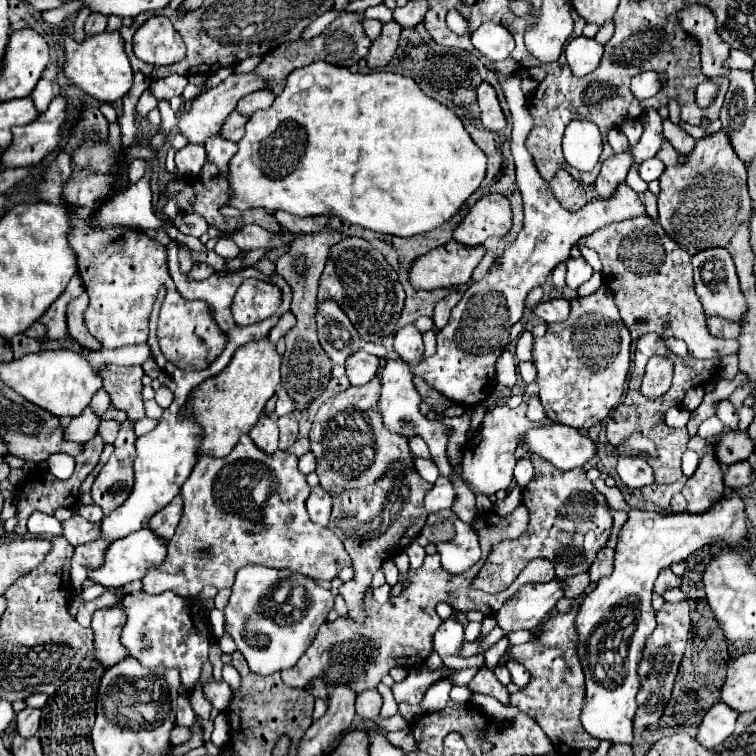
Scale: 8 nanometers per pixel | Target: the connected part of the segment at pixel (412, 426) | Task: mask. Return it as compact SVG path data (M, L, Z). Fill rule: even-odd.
M392 355L388 357L384 369L382 369L382 393L380 393L380 399L378 399L378 411L382 413L382 421L384 421L384 427L390 429L392 433L400 433L404 435L406 439L410 437L422 437L432 453L432 459L436 461L436 467L440 469L440 473L444 477L450 475L450 463L448 463L448 457L446 457L446 443L448 443L448 437L450 437L450 429L446 429L446 425L442 423L442 419L428 419L426 415L420 413L420 395L416 393L414 389L414 383L412 383L412 371L410 371L410 365L404 363L400 357Z

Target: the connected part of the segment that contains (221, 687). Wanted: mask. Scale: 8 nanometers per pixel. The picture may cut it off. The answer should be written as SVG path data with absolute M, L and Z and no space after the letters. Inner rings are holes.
M208 681L206 683L206 697L210 699L210 703L214 705L214 709L218 711L226 711L230 699L232 699L232 691L230 687L222 681L222 683L216 683L216 681Z

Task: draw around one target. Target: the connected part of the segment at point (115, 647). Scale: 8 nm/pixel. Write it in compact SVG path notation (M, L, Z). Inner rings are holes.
M120 605L100 609L92 617L90 627L94 631L94 657L104 665L104 669L110 669L124 657L128 657L128 651L118 641L124 621L126 613Z

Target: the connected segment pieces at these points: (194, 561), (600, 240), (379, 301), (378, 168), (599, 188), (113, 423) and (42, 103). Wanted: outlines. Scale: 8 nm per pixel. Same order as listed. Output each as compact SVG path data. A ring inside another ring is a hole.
M232 451L232 461L230 457L218 461L200 457L188 481L182 485L184 513L168 543L168 557L160 567L154 567L144 575L144 591L152 595L174 591L180 597L196 597L206 585L214 585L216 589L232 587L236 571L244 565L268 565L302 573L312 579L332 581L340 567L350 565L350 557L344 551L342 541L330 529L310 521L306 513L308 495L310 487L306 477L298 471L298 457L288 451L276 451L272 455L264 451Z
M636 217L636 219L606 225L600 231L584 237L584 245L592 247L600 255L604 285L612 291L616 307L620 309L620 317L632 333L636 333L636 335L656 333L660 337L684 339L688 345L688 353L696 359L724 357L728 353L738 351L736 339L720 339L720 337L712 337L708 333L706 315L704 315L704 309L700 309L700 299L696 297L696 291L692 285L690 255L684 253L684 249L680 249L680 245L676 245L666 235L666 231L658 223L654 223L650 217Z
M352 237L342 239L330 249L318 291L318 301L326 299L340 305L364 341L378 343L396 331L396 321L400 319L404 305L404 289L398 283L396 271L386 263L382 253L376 251L366 239Z
M316 61L316 63L310 63L308 67L294 69L288 75L284 91L274 99L270 109L256 111L250 115L248 125L246 125L246 135L238 143L238 153L230 161L228 181L234 191L230 205L240 211L250 209L250 207L264 207L270 213L280 209L280 211L286 211L286 213L292 213L298 217L328 215L328 217L346 219L352 225L360 225L360 227L376 231L376 233L396 235L396 237L412 237L418 233L432 231L432 229L440 227L444 221L448 221L462 207L462 203L480 187L484 175L486 175L486 155L470 139L462 121L454 115L452 109L434 101L426 93L422 93L422 89L416 85L414 79L398 75L398 73L388 73L388 71L374 71L374 73L362 75L362 73L348 71L346 67L336 67L326 61Z
M630 151L616 153L608 161L604 161L602 171L594 183L598 197L610 197L616 191L616 185L620 185L620 181L626 181L626 173L630 165L632 165Z
M102 419L100 423L100 429L98 429L98 435L106 441L106 443L114 443L116 435L118 435L118 429L120 429L120 423L116 419Z
M40 79L38 81L38 85L34 87L34 91L32 91L32 101L34 101L34 105L36 105L36 109L42 113L44 111L44 107L48 107L50 105L50 101L56 97L60 93L60 87L58 87L58 83L52 83L52 81L46 81L46 79Z

